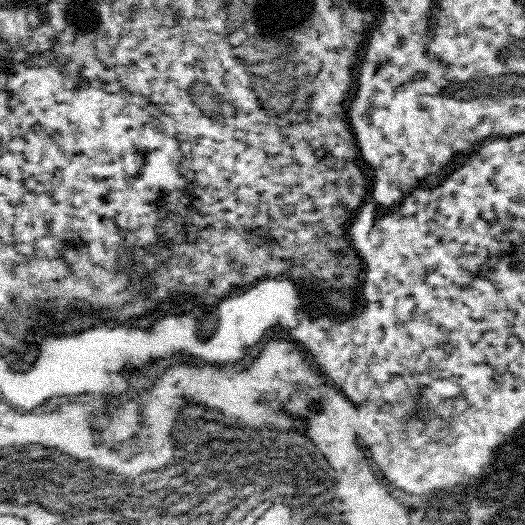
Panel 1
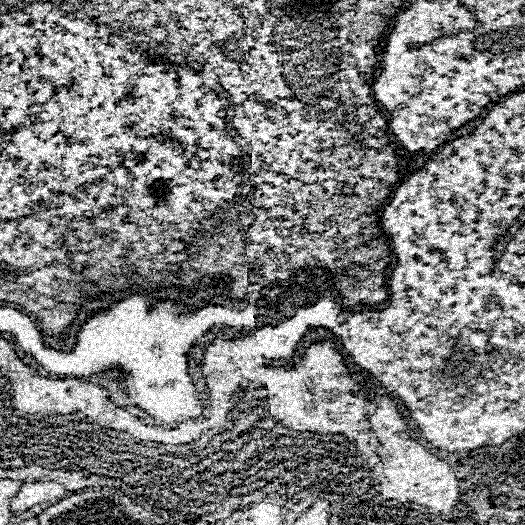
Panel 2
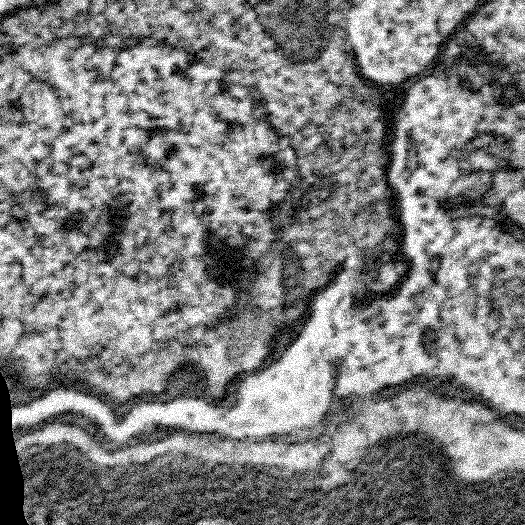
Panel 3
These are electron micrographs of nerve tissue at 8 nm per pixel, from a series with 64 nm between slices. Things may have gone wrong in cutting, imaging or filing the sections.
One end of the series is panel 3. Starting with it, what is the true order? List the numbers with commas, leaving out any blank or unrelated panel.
3, 2, 1

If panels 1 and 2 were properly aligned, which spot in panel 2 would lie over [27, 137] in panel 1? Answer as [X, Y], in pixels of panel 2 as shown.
[59, 98]

